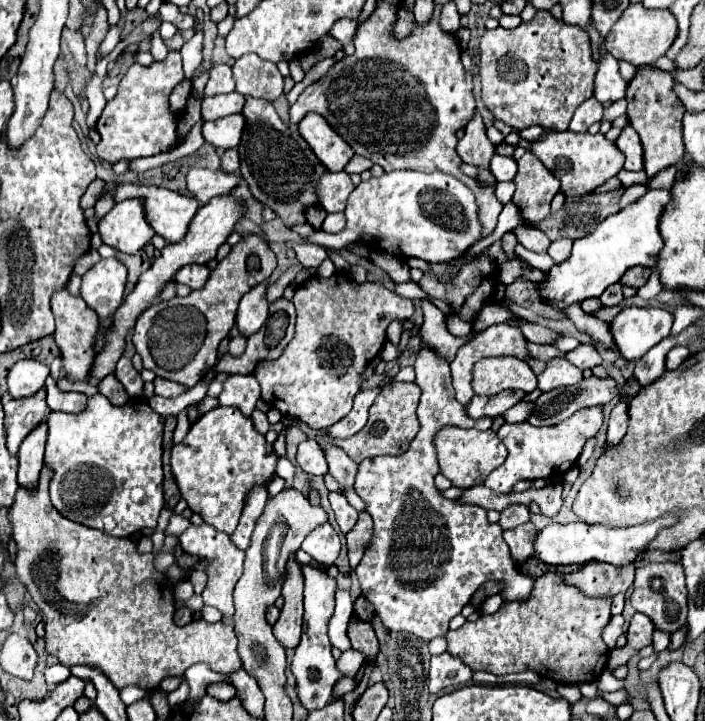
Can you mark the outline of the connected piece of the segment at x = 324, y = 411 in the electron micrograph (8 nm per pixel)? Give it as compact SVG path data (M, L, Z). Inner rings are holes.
M336 272L330 278L308 278L302 286L296 288L292 302L298 314L296 334L278 360L274 360L272 364L260 364L260 368L256 368L256 380L262 388L262 400L278 408L284 416L296 416L310 428L328 428L352 410L354 396L362 388L362 372L368 362L378 356L386 342L386 326L392 320L410 318L414 312L414 304L412 300L402 298L380 284L354 284L348 272Z

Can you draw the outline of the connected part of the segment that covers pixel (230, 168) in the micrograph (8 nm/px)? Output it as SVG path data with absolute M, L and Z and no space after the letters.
M236 148L226 150L224 156L222 156L222 168L224 168L226 172L236 172L238 166L240 166L240 160L238 160L238 152L236 152Z

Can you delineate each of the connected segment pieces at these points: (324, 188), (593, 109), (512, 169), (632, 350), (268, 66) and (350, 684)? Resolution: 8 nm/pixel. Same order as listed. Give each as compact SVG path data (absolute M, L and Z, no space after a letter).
M344 170L334 172L334 174L326 172L318 180L316 196L318 196L318 202L322 204L322 208L326 212L344 212L348 196L352 190L354 190L354 184Z
M588 98L586 102L580 104L580 108L576 110L568 130L572 132L586 132L594 122L600 122L602 120L602 104L594 98Z
M492 156L490 160L490 170L494 174L494 178L498 182L506 182L506 180L512 180L514 174L516 174L516 162L508 156Z
M630 306L616 314L610 322L610 332L616 348L626 360L640 360L670 334L672 320L668 310Z
M242 56L232 66L236 90L244 96L274 101L282 96L282 76L276 64L260 60L258 56Z
M342 676L342 678L336 682L334 694L336 694L336 696L344 696L346 692L352 692L352 690L356 690L356 686L358 686L358 682L356 682L354 678L346 678L346 676Z

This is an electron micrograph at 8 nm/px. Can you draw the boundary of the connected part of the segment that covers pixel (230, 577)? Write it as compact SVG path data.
M202 524L202 526L190 526L184 534L180 534L180 546L186 554L192 556L200 556L201 561L210 561L206 568L208 574L208 586L202 592L204 604L206 606L214 606L222 612L224 620L230 620L234 616L234 604L232 604L232 590L236 586L236 582L242 576L242 562L245 559L245 551L234 546L228 534L218 532L216 528Z

